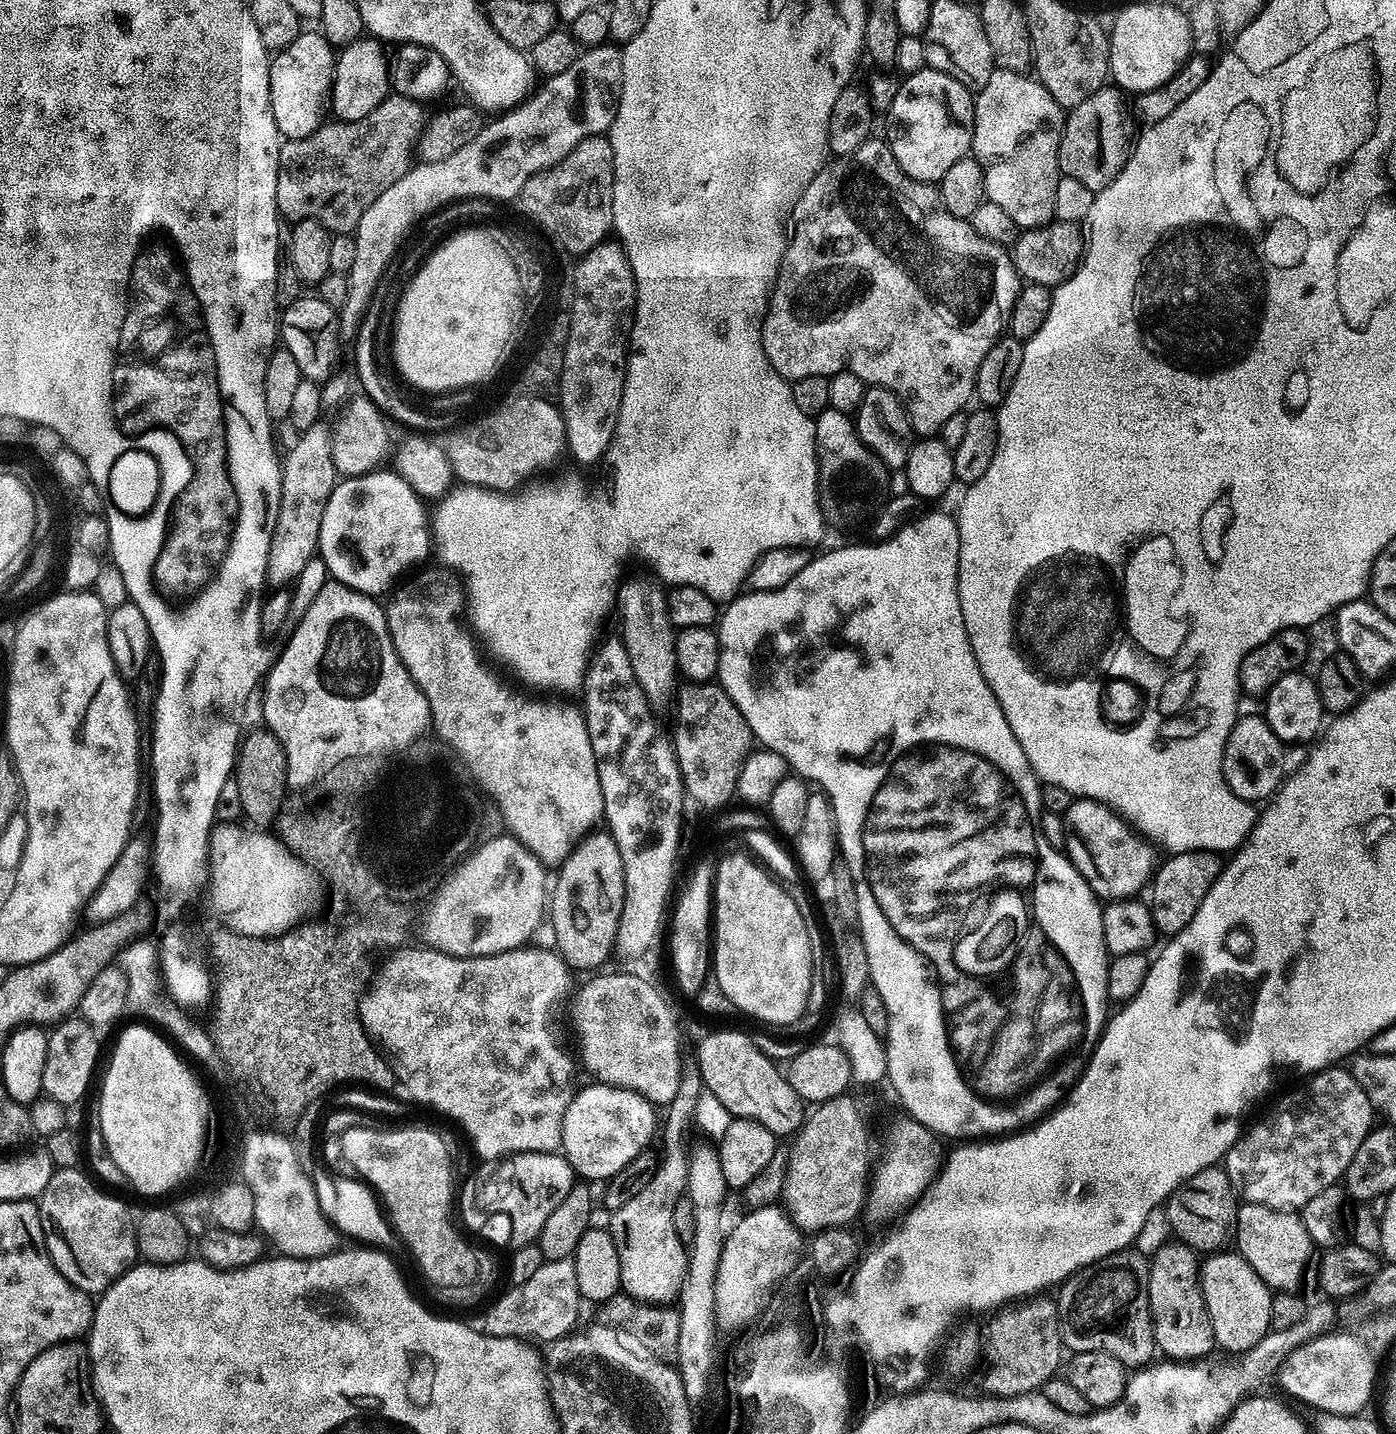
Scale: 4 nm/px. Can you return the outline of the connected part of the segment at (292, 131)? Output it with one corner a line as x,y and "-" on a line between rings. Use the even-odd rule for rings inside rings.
301,31
290,46
279,49
270,60
270,102
274,122
284,140
297,140
314,134
325,123
332,94
332,74
337,53
319,31

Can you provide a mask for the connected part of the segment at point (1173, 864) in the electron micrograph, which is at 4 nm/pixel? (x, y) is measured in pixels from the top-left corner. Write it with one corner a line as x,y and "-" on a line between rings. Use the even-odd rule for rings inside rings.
1177,852
1167,859
1161,868
1159,865
1150,882
1150,907
1157,933
1171,938
1188,925
1198,906
1202,906
1202,898
1206,898
1210,886
1220,877
1222,860
1215,852

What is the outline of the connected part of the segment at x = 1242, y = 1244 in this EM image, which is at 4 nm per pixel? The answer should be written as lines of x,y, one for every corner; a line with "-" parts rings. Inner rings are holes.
1241,1203
1236,1209
1234,1248
1240,1257
1276,1292
1296,1292
1304,1280
1304,1271
1312,1260
1314,1241
1304,1225
1303,1215
1295,1211
1279,1212
1270,1206

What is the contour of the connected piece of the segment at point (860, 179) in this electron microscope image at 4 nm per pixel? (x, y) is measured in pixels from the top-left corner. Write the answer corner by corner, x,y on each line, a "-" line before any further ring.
869,138
849,156
825,163
820,173
810,182
810,186
806,186
802,198
798,198
791,214
794,227
784,245
784,257
760,322
760,341
770,366
789,382
807,376
830,377
836,372
845,371
858,374
865,385
890,390
904,405
904,413
912,424
913,433
917,437
928,438
939,433
946,418
961,415
968,399
973,399
978,366
982,366
986,350
990,350
990,346
994,346
994,342
1000,339
1009,323
1011,310
1022,289
1022,277
1013,266
1009,249
1005,245
986,242
986,238
975,232
965,217
950,214
940,200
939,187
910,178
898,166
890,146
883,139
876,139

